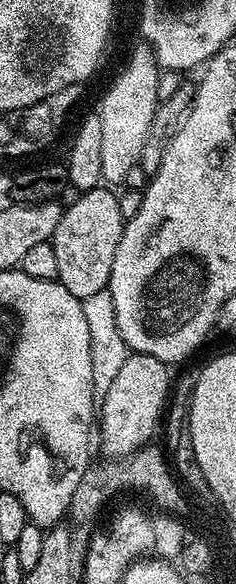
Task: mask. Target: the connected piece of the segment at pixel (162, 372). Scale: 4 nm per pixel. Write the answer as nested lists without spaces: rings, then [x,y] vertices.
[[[130,354],[127,362],[123,362],[115,382],[111,382],[111,388],[99,400],[101,448],[105,451],[103,453],[106,457],[126,457],[154,439],[153,431],[156,430],[161,418],[163,420],[163,413],[171,396],[169,372],[170,369],[163,362],[159,362],[159,358],[150,356]]]

